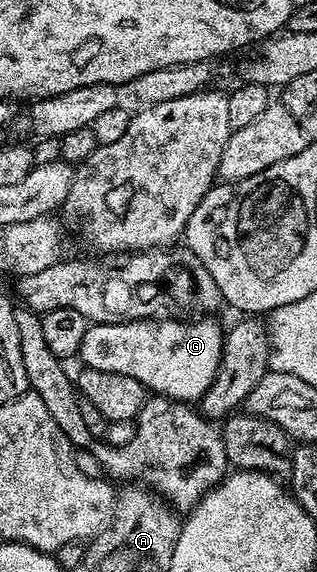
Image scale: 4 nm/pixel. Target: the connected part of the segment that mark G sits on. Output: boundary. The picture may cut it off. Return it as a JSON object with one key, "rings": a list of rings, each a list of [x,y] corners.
{"rings":[[[211,316],[177,319],[178,321],[141,319],[122,323],[89,324],[86,335],[82,335],[79,364],[85,369],[130,375],[130,379],[138,379],[145,390],[161,397],[187,403],[199,402],[200,396],[211,387],[218,375],[224,351],[225,330],[220,329],[219,323],[208,317]]]}

